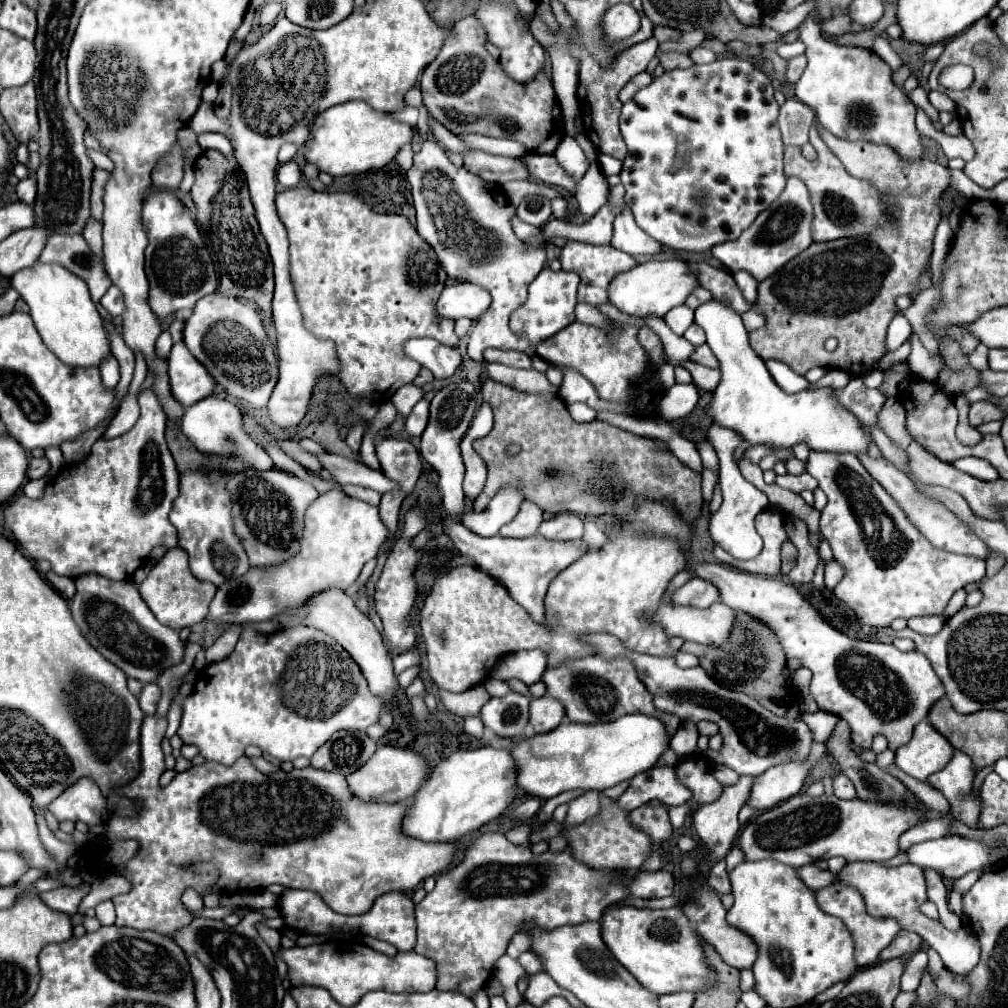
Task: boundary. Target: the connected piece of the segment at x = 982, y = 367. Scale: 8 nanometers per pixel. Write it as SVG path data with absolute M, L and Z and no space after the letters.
M976 347L976 351L972 351L972 353L968 355L968 361L970 361L970 365L976 367L978 371L986 371L986 369L988 369L988 359L986 359L986 355L988 355L988 347Z

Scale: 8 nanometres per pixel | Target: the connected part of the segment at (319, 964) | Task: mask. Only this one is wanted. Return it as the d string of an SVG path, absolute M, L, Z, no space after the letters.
M328 941L310 947L280 949L280 957L288 965L292 985L320 985L324 989L330 989L330 995L342 1007L358 1003L364 993L376 989L394 993L414 993L432 991L436 985L436 963L424 955L418 955L416 951L400 951L394 957L388 957L362 943Z

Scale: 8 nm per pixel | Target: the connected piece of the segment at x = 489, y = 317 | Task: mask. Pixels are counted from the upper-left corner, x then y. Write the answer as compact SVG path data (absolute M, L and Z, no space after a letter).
M424 141L420 153L414 155L414 165L408 169L412 199L416 209L416 229L420 237L432 245L448 277L470 281L490 291L492 303L480 321L472 327L468 339L468 355L482 361L486 347L520 349L534 357L524 337L516 337L510 327L510 315L526 301L526 291L546 263L544 249L528 249L514 235L510 217L516 216L503 189L488 187L478 175L466 167L454 167L444 149L436 141Z

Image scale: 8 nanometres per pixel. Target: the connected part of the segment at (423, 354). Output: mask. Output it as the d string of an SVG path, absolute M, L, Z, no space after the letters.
M410 339L404 345L404 353L418 361L422 367L430 369L436 379L452 377L462 363L458 347L448 347L434 339Z

